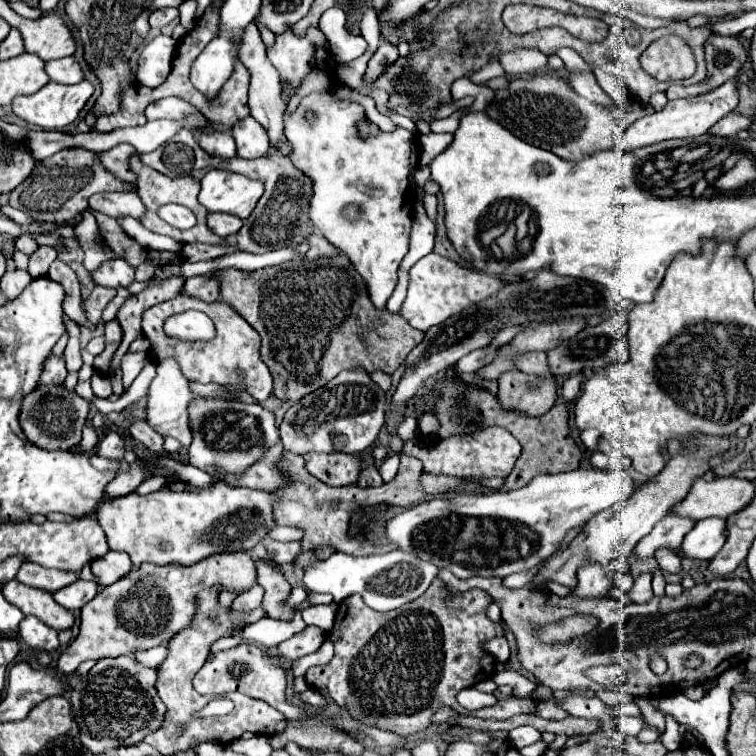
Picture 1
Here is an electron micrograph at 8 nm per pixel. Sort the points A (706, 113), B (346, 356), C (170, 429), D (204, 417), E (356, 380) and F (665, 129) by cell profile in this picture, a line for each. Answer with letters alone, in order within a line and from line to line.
A F
B
C
D
E

